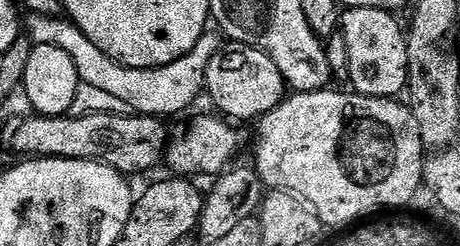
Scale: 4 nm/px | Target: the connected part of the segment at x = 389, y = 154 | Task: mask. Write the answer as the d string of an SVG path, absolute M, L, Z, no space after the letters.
M335 88L314 90L308 94L292 93L290 96L284 97L283 103L277 108L273 108L273 112L263 115L259 124L261 125L259 135L255 138L253 168L259 174L259 179L263 181L264 187L271 190L288 190L296 198L306 202L315 211L315 215L323 221L324 227L327 228L347 225L350 227L355 224L350 224L350 222L355 222L358 218L373 213L374 210L383 210L386 206L399 206L402 204L403 198L409 197L415 189L420 189L423 186L423 163L425 161L425 147L421 140L421 132L417 128L417 120L413 116L410 105L403 103L402 106L401 103L402 101L394 98L374 98L354 92L338 94Z

